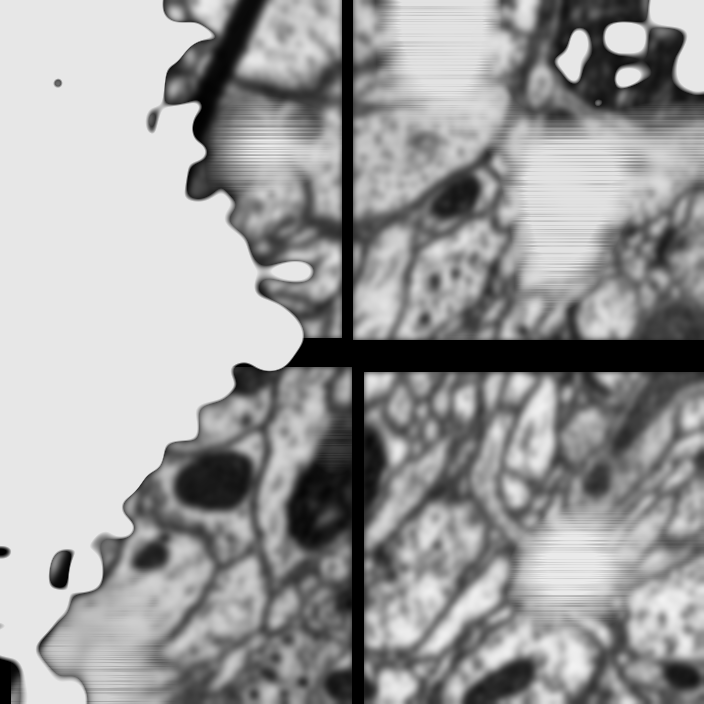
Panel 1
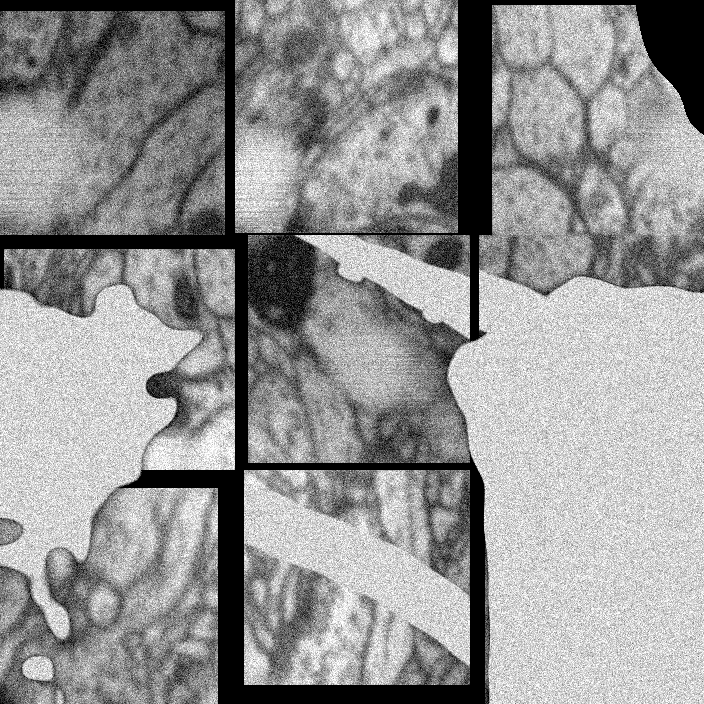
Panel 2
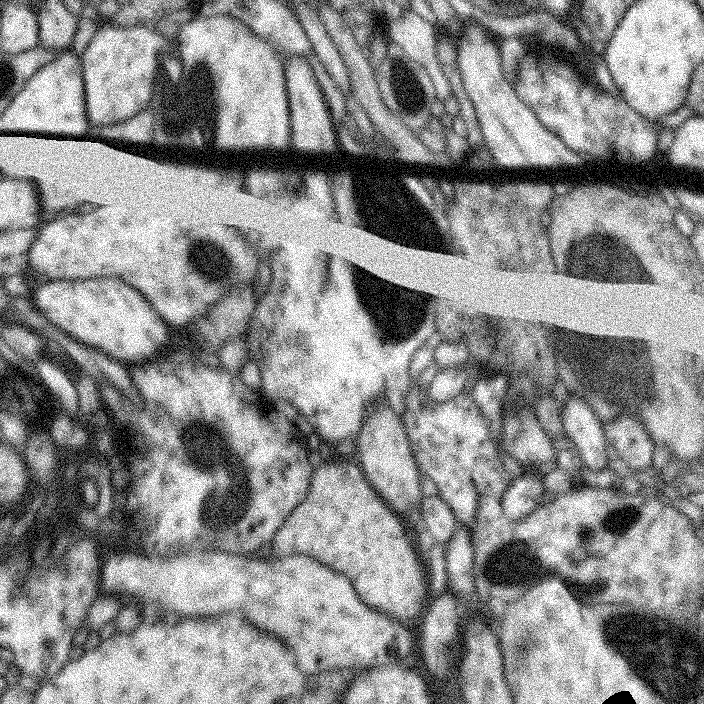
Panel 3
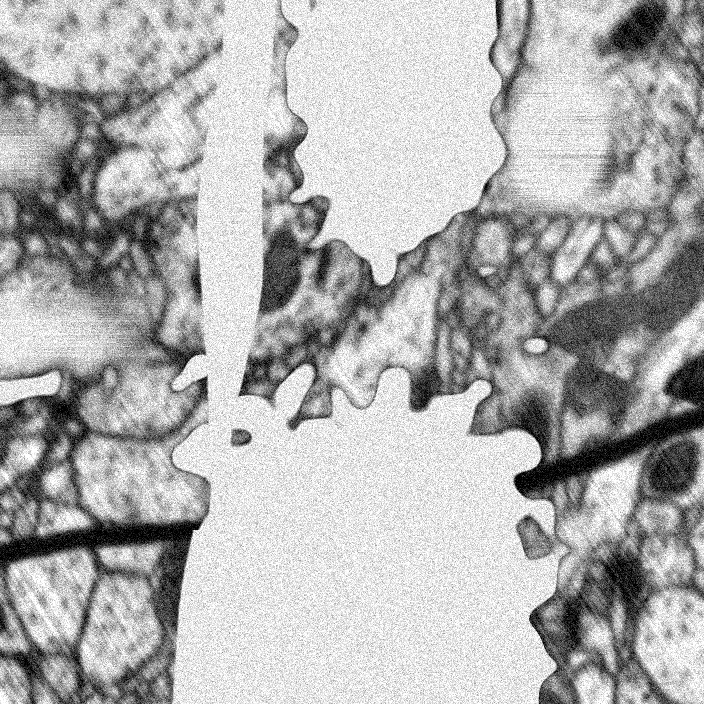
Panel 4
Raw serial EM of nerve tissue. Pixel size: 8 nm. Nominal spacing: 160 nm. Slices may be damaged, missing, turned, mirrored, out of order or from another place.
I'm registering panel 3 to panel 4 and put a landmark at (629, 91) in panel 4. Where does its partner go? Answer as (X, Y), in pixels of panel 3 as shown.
(643, 594)

